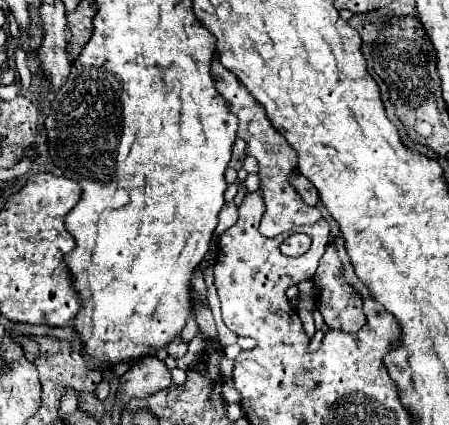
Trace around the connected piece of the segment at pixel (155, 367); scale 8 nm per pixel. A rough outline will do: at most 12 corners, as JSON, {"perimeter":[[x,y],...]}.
{"perimeter":[[147,355],[119,381],[119,405],[171,385],[163,359]]}

